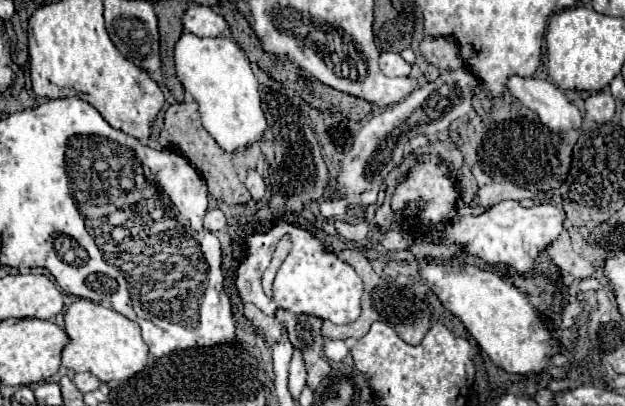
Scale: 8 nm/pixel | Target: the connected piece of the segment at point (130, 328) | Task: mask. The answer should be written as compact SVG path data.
M78 299L70 305L64 315L64 329L70 335L70 343L62 351L62 365L74 373L90 371L102 383L126 381L140 373L148 365L148 345L142 341L140 325L128 317L116 313L114 309L102 307L100 303Z

